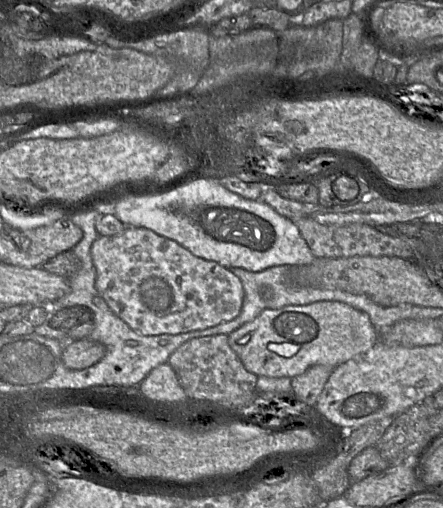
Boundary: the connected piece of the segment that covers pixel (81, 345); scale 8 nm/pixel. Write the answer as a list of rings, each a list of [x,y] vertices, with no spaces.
[[[79,339],[63,346],[62,362],[72,370],[82,370],[98,363],[106,354],[106,347],[95,340]]]

